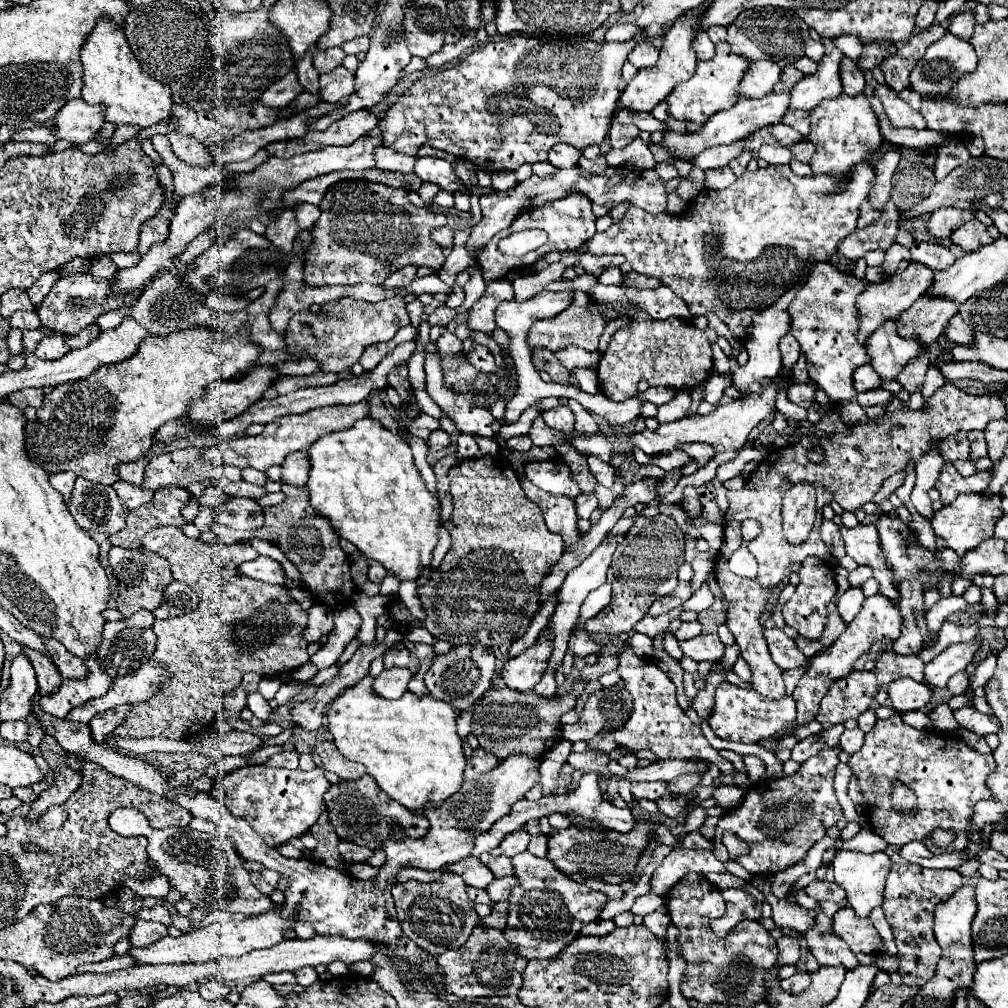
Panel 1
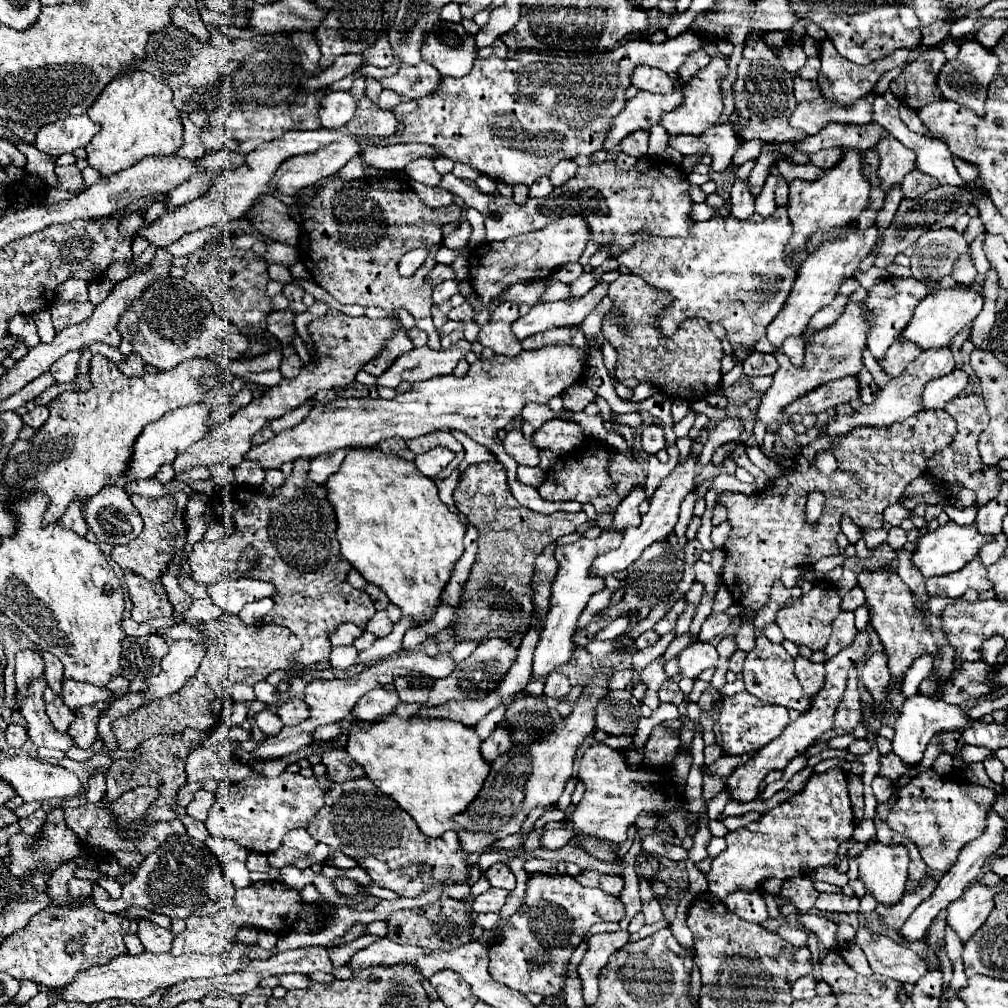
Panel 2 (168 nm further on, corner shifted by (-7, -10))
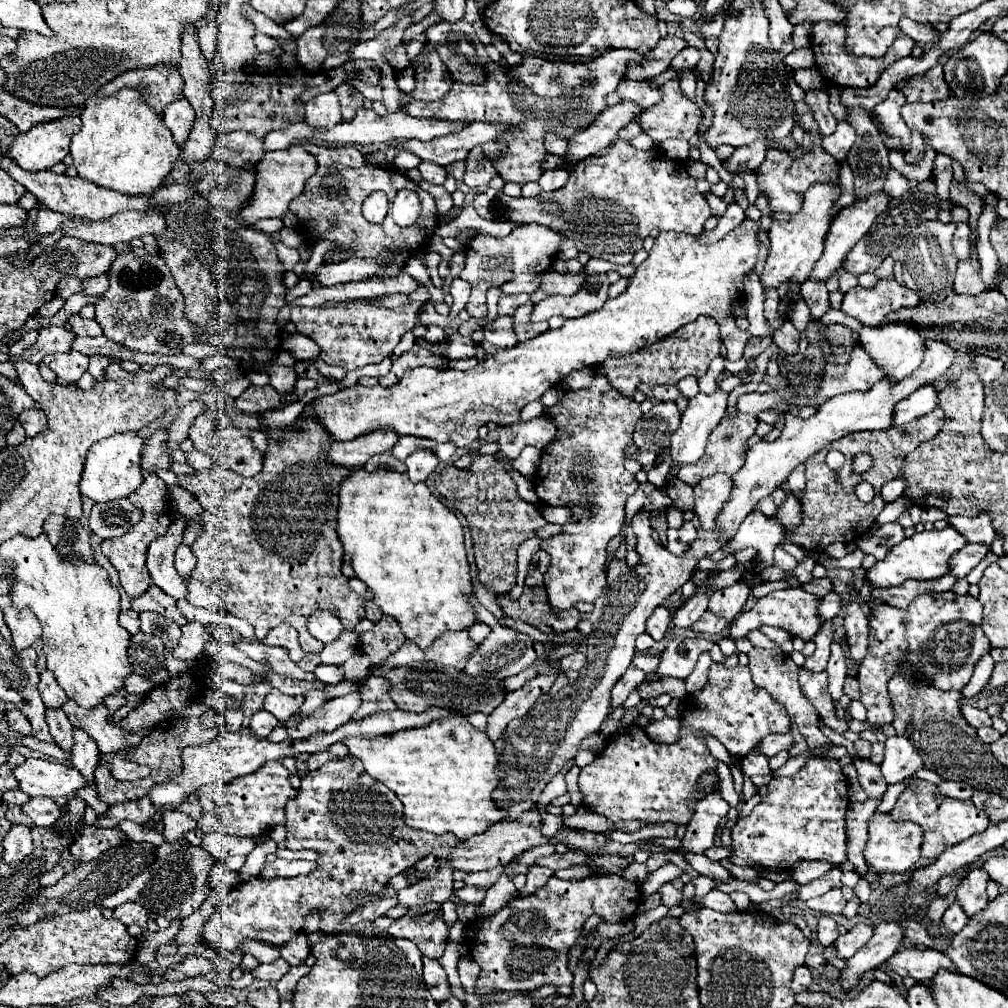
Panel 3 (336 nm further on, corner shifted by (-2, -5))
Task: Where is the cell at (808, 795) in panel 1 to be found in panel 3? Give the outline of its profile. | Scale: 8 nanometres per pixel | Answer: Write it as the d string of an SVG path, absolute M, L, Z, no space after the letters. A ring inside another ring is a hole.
M817 757L809 759L795 775L791 777L773 777L773 781L767 785L765 799L747 815L745 819L737 819L733 833L733 857L731 861L737 865L749 865L749 867L769 867L779 871L791 871L797 861L829 861L829 863L845 863L845 813L849 807L847 797L847 779L841 771L841 765L837 759L829 757Z

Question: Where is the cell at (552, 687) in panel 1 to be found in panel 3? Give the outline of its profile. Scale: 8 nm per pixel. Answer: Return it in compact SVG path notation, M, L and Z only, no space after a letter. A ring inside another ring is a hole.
M579 651L561 659L561 669L575 669L575 671L579 671L583 665L585 665L585 655L579 653Z

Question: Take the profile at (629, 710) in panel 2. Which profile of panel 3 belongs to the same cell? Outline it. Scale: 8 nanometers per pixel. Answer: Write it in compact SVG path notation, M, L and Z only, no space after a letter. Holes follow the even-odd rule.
M629 667L627 673L619 679L619 683L613 687L613 699L611 699L611 709L617 709L621 707L621 703L627 699L627 695L631 691L637 689L637 685L641 685L645 681L645 673L637 667Z

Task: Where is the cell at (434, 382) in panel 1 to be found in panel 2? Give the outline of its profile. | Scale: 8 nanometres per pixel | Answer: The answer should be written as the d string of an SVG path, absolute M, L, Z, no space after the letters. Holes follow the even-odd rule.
M332 178L316 196L302 196L308 206L302 212L306 226L298 244L298 256L312 272L314 282L340 304L380 306L384 310L406 308L414 316L416 326L428 334L428 346L440 348L440 338L430 316L432 288L424 288L422 280L436 266L434 256L443 243L442 224L456 222L462 210L454 204L434 210L418 198L416 216L416 196L412 198L412 188L404 186L408 184L392 178L350 182ZM414 248L428 248L430 254L416 270L416 278L404 278L398 272L398 260Z

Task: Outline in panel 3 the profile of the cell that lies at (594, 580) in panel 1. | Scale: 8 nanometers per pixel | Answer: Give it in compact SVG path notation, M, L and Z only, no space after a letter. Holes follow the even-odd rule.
M721 387L715 393L699 393L689 401L689 407L681 415L679 429L671 435L671 477L675 475L675 463L695 463L701 459L707 447L707 439L727 409L729 393Z

